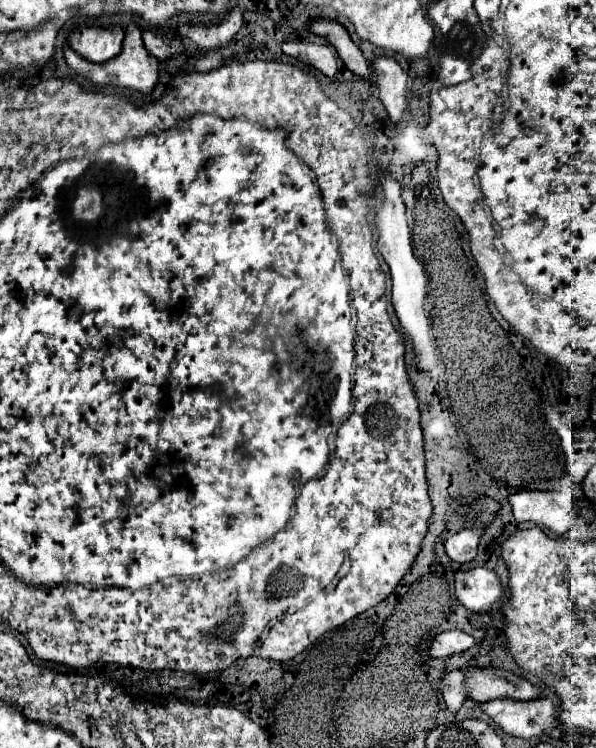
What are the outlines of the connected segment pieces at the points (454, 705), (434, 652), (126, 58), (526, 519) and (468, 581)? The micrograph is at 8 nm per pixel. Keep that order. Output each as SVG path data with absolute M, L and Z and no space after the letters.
M450 671L446 675L442 675L442 695L444 695L444 703L446 707L456 713L464 701L468 699L466 691L464 691L464 673L462 671Z
M444 631L440 633L428 647L428 653L432 657L450 657L456 653L464 653L470 647L474 647L476 641L472 635L464 633L464 631Z
M132 23L128 25L126 29L126 37L124 37L124 43L122 43L122 53L120 57L114 57L112 61L106 61L104 65L92 65L90 61L84 61L80 55L72 53L70 47L64 49L64 57L66 57L66 63L68 67L82 75L84 79L88 79L90 83L94 85L114 85L114 87L122 87L122 89L130 89L130 91L136 91L136 93L150 93L158 81L158 61L154 57L148 57L148 51L144 49L144 43L142 43L142 33L140 29Z
M518 491L508 497L512 505L512 515L518 523L532 523L554 531L556 535L566 535L576 511L568 493L560 491Z
M486 567L456 573L456 597L474 613L490 613L494 605L508 601L498 575Z

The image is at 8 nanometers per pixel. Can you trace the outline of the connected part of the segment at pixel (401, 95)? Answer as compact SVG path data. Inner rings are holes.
M378 57L372 67L376 75L376 85L380 91L380 101L384 103L392 123L400 123L404 113L408 111L408 97L406 97L408 75L390 57Z

